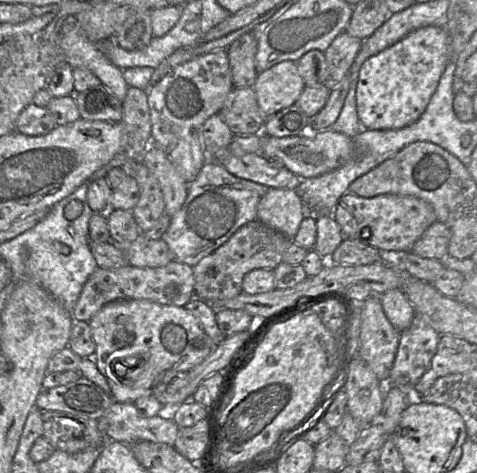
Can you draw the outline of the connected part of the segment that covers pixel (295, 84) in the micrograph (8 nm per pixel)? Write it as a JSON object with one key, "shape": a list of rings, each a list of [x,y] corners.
{"shape":[[[283,61],[257,74],[253,85],[266,118],[295,104],[305,87],[293,61]]]}

